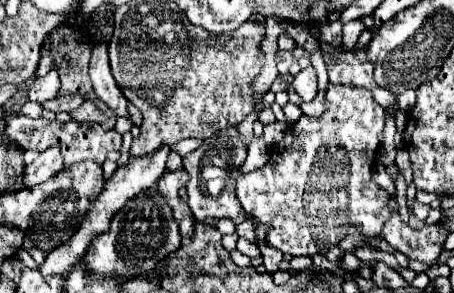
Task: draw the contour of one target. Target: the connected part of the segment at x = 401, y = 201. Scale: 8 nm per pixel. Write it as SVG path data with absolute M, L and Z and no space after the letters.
M399 173L399 177L395 179L395 185L397 185L397 193L395 193L395 199L397 199L397 211L401 215L401 219L405 223L409 223L409 211L407 211L407 183L405 183L405 177L403 173Z

